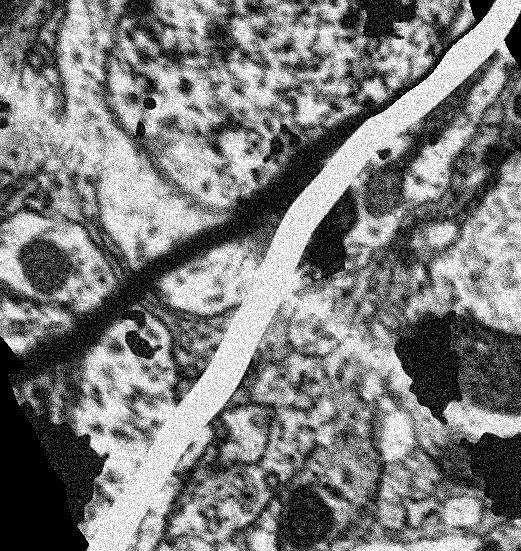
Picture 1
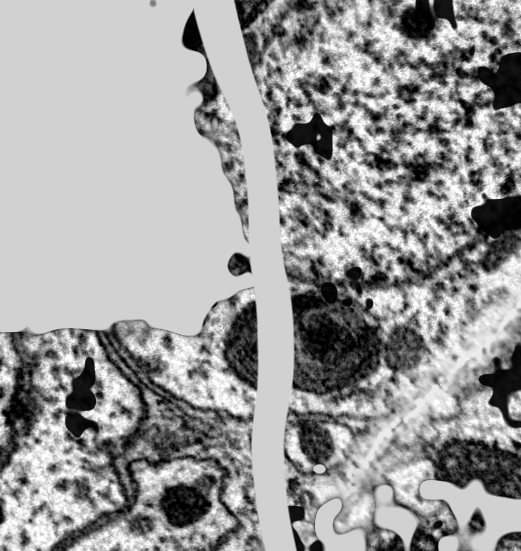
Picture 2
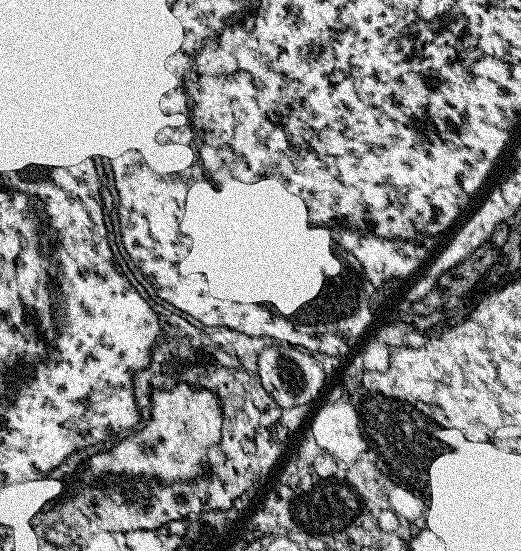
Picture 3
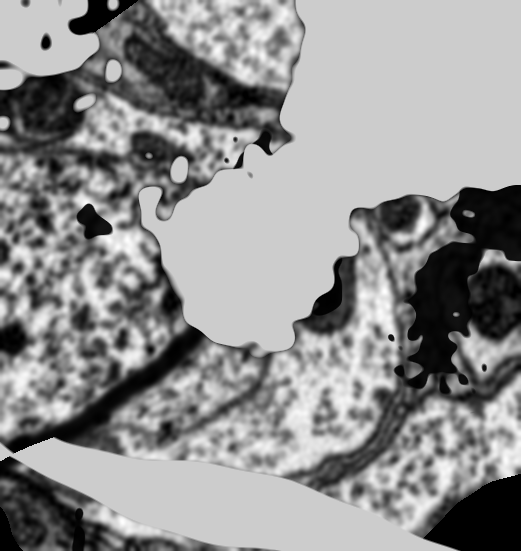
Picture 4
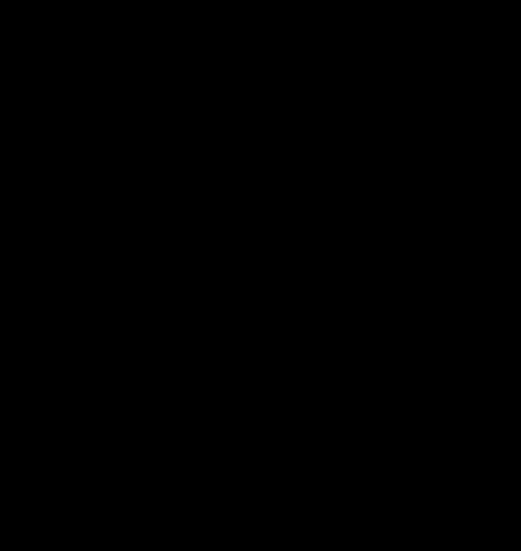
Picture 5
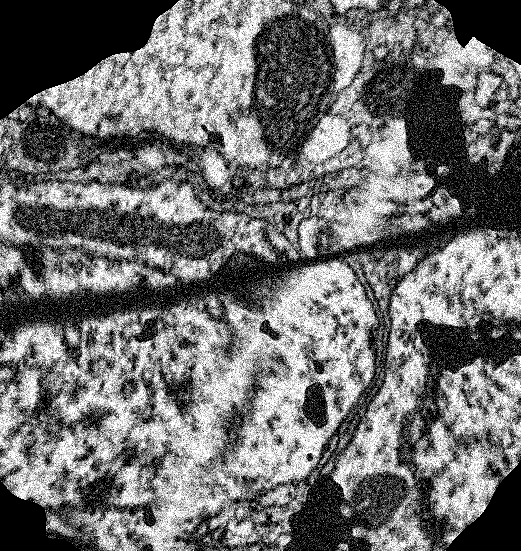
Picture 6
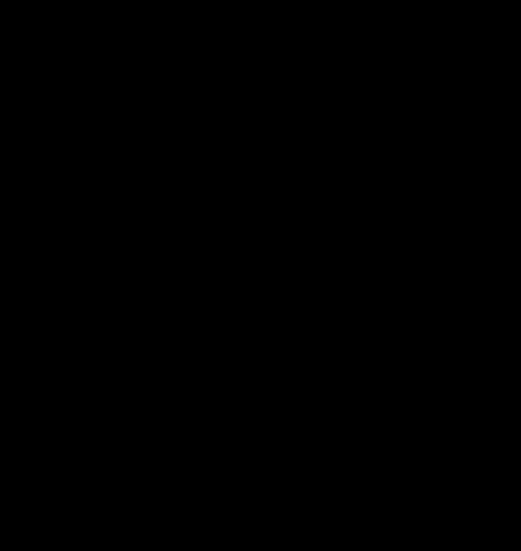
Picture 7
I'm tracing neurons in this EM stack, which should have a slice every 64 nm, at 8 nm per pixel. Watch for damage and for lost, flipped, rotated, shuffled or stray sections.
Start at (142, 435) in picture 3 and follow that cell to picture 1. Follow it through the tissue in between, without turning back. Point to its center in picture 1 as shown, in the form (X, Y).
(246, 441)

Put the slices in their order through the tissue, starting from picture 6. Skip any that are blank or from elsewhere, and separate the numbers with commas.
6, 1, 3, 2, 4

